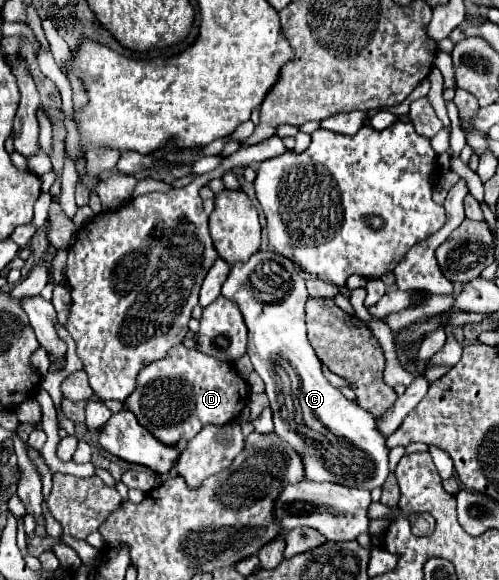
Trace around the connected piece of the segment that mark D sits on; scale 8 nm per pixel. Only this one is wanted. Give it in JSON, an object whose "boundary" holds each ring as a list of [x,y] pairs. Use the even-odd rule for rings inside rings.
{"boundary":[[[179,344],[163,360],[155,360],[139,372],[137,388],[125,400],[125,406],[153,436],[163,444],[175,446],[181,438],[191,440],[197,436],[205,424],[227,424],[241,414],[247,400],[249,386],[237,376],[233,366]]]}

